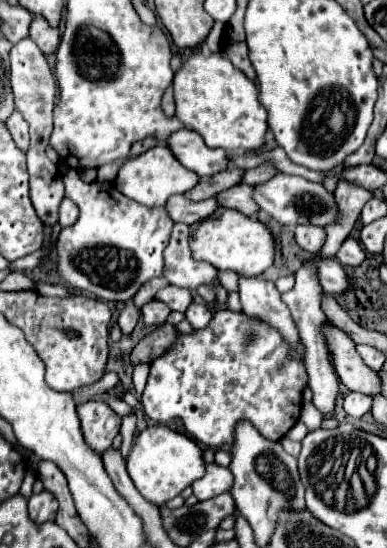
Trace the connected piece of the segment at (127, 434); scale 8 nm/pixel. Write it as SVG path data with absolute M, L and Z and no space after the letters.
M133 409L132 414L122 417L120 434L123 440L119 450L121 455L124 457L126 457L125 455L128 455L131 450L134 432L136 430L136 423L137 417L135 409Z

